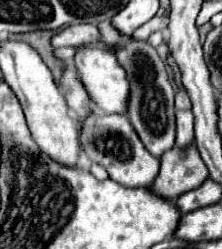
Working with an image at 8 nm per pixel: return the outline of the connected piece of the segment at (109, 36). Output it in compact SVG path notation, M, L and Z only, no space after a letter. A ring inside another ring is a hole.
M105 20L99 24L101 42L109 48L113 48L115 58L119 58L119 64L127 72L127 80L131 80L131 96L127 102L127 118L133 124L135 132L139 134L143 146L155 156L161 158L165 150L171 150L175 146L175 90L173 80L169 78L167 66L157 54L157 50L147 44L147 40L135 40L133 36L123 36L115 32L115 26L111 20Z

